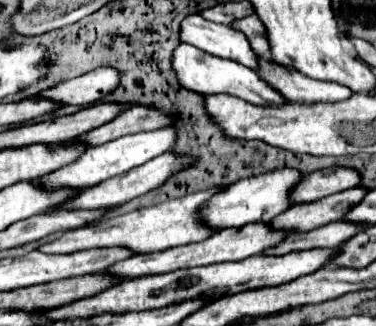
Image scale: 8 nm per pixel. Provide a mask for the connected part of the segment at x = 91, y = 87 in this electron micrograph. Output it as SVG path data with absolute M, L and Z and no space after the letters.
M100 67L98 71L92 71L82 77L72 79L72 81L64 81L64 83L58 83L50 89L44 89L38 95L58 99L60 105L86 107L90 103L100 101L110 91L114 91L118 87L118 81L120 81L120 77L118 77L116 69Z

